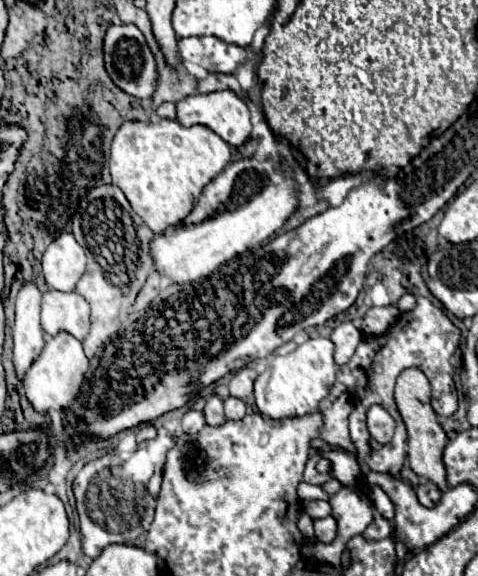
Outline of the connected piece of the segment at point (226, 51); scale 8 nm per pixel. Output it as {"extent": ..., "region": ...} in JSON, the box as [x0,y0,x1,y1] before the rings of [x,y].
{"extent":[178,37,246,73],"region":[[[216,37],[178,39],[178,53],[184,61],[196,63],[212,73],[234,73],[246,59],[246,49],[224,43]]]}

